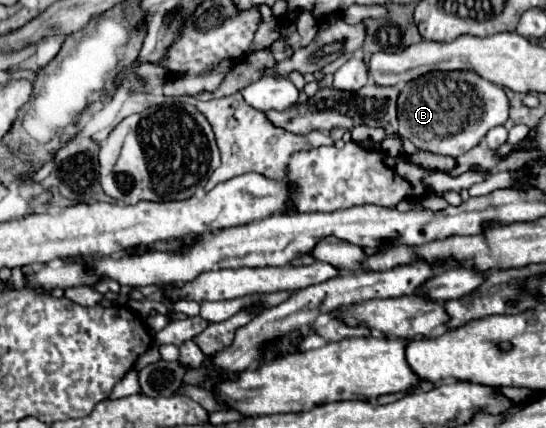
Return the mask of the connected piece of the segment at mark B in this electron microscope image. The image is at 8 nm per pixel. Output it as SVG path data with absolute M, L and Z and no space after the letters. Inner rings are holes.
M429 72L403 86L397 114L401 136L411 140L419 150L459 156L477 146L491 128L507 122L509 100L503 88L483 80L475 72ZM465 110L473 110L473 114Z

